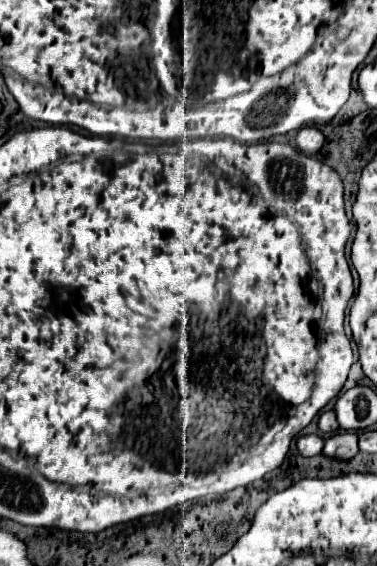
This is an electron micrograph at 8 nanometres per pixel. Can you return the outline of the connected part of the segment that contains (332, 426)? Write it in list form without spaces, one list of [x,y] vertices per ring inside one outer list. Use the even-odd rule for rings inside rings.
[[[324,411],[324,413],[320,415],[318,427],[320,427],[322,433],[336,433],[340,427],[338,427],[338,421],[336,421],[334,411]]]

